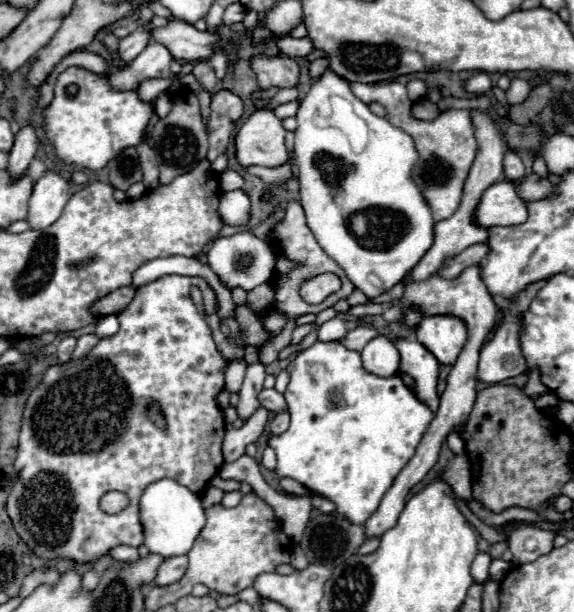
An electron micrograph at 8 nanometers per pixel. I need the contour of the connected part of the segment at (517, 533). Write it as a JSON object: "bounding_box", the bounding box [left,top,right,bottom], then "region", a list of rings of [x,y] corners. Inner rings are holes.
{"bounding_box":[508,528,556,564],"region":[[[510,528],[508,534],[508,546],[514,554],[514,564],[526,564],[536,560],[542,554],[548,554],[552,550],[552,540],[556,532],[538,530],[538,528]]]}

